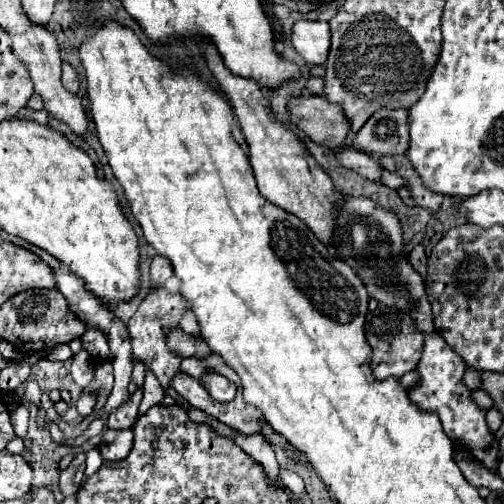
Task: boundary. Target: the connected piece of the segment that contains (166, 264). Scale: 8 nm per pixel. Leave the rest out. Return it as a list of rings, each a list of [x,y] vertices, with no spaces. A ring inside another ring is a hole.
[[[155,257],[151,261],[151,281],[157,285],[163,285],[173,275],[173,265],[167,257]]]

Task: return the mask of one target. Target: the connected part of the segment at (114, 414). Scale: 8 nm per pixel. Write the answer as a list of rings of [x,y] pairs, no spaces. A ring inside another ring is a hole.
[[[138,387],[127,403],[123,403],[119,409],[111,411],[111,415],[107,419],[107,427],[109,429],[131,429],[133,421],[137,421],[137,407],[139,407],[141,395],[143,395],[143,388]]]

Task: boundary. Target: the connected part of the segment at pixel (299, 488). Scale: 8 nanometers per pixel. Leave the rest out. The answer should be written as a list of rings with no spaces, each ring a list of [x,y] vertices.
[[[279,469],[279,477],[281,477],[281,483],[293,493],[307,493],[305,491],[305,485],[303,485],[303,479],[297,475],[297,473],[293,473],[293,471],[289,471],[289,469]]]

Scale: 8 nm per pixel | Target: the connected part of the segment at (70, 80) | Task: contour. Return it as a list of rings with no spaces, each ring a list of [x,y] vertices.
[[[63,63],[61,81],[63,81],[63,85],[65,85],[65,89],[69,93],[77,93],[79,91],[79,75],[77,75],[77,71],[69,63]]]

